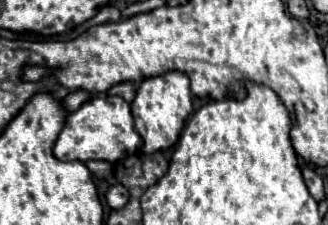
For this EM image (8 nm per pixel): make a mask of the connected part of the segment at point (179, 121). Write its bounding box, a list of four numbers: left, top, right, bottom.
[132,71,192,153]

